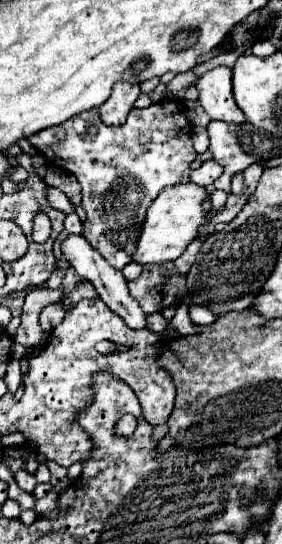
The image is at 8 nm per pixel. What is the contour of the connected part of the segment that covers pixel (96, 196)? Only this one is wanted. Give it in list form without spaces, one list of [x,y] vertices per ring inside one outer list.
[[[163,99],[159,103],[151,103],[147,109],[131,109],[125,125],[109,127],[99,119],[99,111],[91,109],[89,113],[81,113],[65,121],[65,125],[55,125],[53,129],[45,129],[33,137],[29,143],[47,159],[47,163],[61,167],[73,173],[83,187],[83,209],[87,211],[87,221],[83,223],[83,237],[97,249],[109,265],[115,269],[123,269],[133,255],[137,245],[137,233],[141,233],[141,225],[145,221],[145,213],[153,203],[153,197],[165,185],[177,185],[181,181],[189,181],[189,165],[195,161],[197,151],[191,143],[191,125],[187,121],[185,103],[179,99]]]

